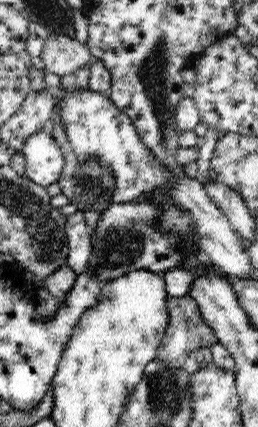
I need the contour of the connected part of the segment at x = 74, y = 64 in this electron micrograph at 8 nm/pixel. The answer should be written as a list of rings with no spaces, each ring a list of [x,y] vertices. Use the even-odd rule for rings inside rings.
[[[50,33],[43,45],[41,57],[47,72],[59,77],[74,74],[76,70],[84,68],[92,60],[84,43],[56,33]]]

